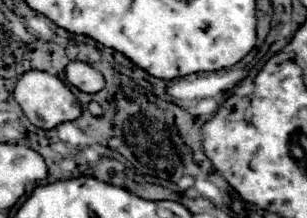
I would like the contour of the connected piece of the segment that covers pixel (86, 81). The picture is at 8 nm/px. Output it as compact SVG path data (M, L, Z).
M71 62L67 66L67 80L73 86L77 86L81 92L89 92L89 94L99 92L105 86L101 72L97 72L95 68L91 68L85 62Z

